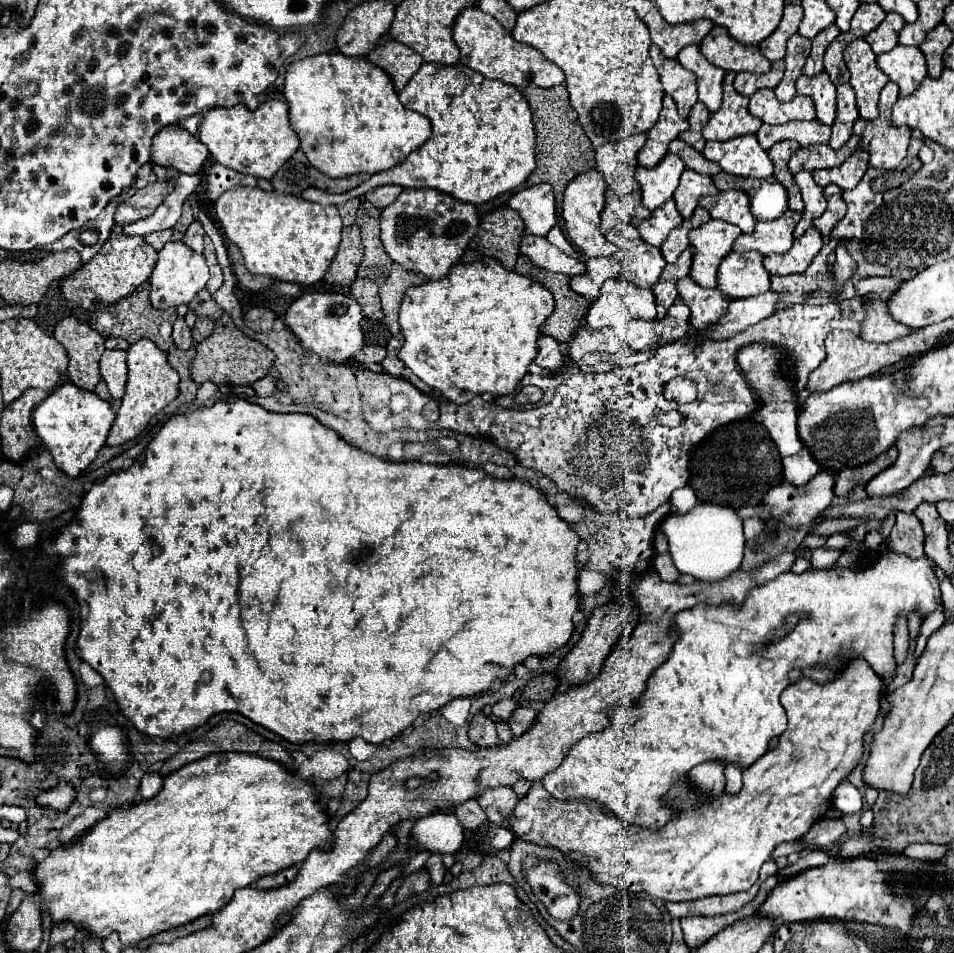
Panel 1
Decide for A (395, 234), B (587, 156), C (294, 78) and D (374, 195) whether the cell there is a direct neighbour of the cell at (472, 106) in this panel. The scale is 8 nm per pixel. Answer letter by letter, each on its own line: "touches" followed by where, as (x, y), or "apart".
A: touches (443, 193)
B: touches (534, 134)
C: touches (420, 145)
D: touches (383, 185)

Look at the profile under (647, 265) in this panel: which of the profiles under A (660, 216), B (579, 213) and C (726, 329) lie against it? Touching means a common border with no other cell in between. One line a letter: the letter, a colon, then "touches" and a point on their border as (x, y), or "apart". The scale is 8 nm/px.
A: touches (643, 239)
B: touches (609, 241)
C: apart

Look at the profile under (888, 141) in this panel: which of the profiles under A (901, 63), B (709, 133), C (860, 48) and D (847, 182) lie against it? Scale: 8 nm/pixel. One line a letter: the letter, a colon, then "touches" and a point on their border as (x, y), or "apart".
A: touches (897, 85)
B: apart
C: touches (877, 106)
D: touches (867, 153)

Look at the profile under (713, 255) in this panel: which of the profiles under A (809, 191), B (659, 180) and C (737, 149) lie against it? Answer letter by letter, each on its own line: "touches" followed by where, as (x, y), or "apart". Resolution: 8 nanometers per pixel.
A: apart
B: apart
C: apart

